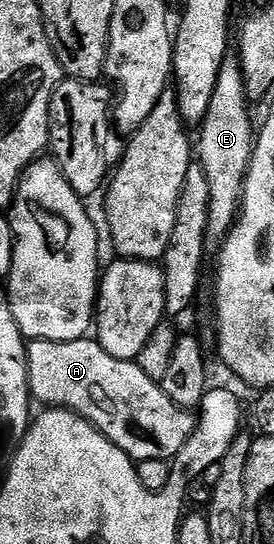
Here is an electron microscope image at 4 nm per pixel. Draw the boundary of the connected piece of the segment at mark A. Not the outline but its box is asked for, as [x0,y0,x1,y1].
[26,338,196,462]

